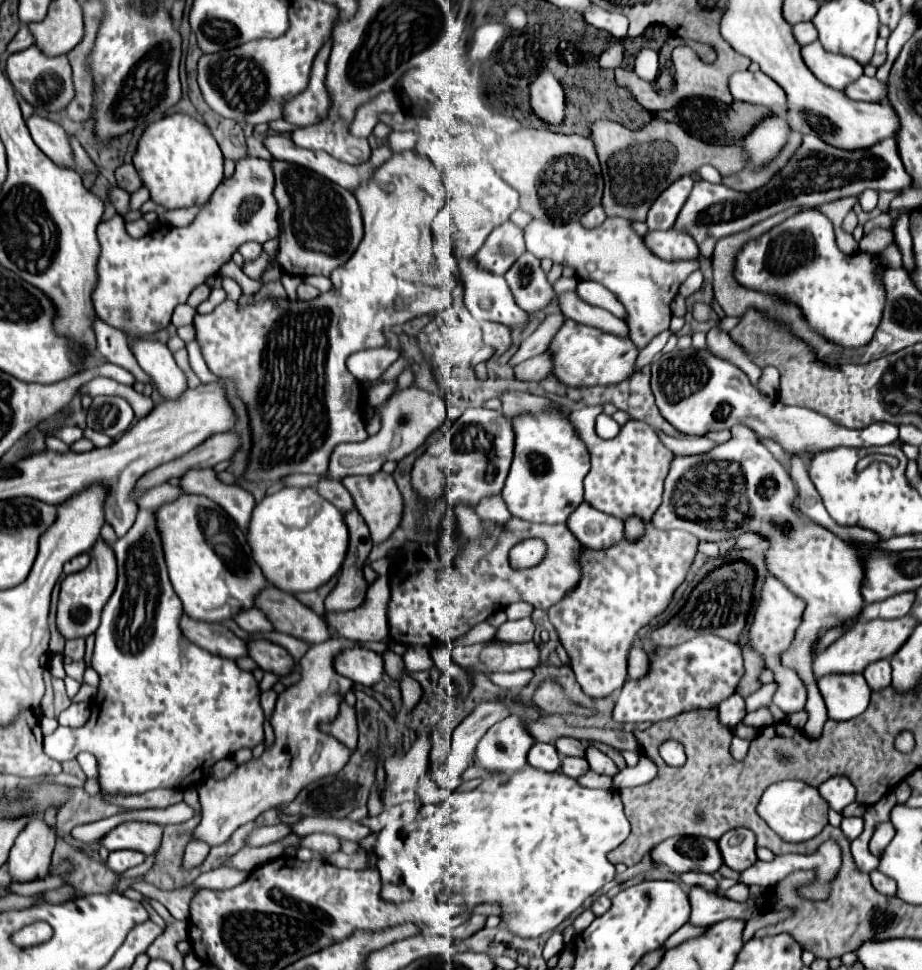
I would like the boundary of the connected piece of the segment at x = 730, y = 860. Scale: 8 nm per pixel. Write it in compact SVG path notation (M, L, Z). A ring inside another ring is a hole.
M733 829L719 839L719 849L727 867L735 871L745 871L757 863L755 837L749 829Z

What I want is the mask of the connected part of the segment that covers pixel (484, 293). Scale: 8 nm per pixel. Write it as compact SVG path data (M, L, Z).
M457 257L457 267L459 267L461 281L463 281L465 307L469 309L469 313L475 319L495 321L495 323L501 323L501 325L505 325L509 329L517 329L517 331L523 331L529 325L529 315L525 311L521 311L521 307L517 307L517 303L509 291L509 285L505 283L505 277L485 271L473 257L469 257L469 259Z

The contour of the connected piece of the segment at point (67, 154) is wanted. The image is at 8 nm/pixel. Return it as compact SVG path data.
M33 113L29 119L25 119L27 123L27 129L35 141L35 145L57 165L63 165L63 167L75 167L73 159L71 159L71 147L69 147L69 141L67 141L67 133L65 129L47 119L47 117L41 117L37 113Z

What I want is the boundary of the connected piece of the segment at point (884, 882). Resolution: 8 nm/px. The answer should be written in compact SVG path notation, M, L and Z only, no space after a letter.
M873 871L873 873L871 873L871 883L873 883L873 887L875 887L879 893L883 893L883 895L887 895L887 897L893 897L895 891L897 891L897 883L895 883L891 877L887 877L887 875L879 873L879 871Z

